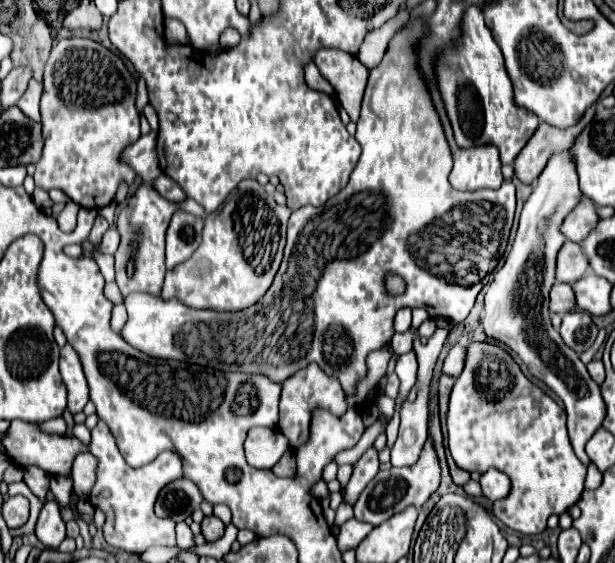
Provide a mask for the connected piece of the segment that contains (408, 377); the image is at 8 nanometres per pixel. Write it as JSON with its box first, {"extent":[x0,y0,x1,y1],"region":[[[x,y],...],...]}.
{"extent":[394,351,416,405],"region":[[[410,351],[406,355],[400,355],[396,359],[396,367],[394,369],[396,369],[398,377],[400,377],[400,395],[396,399],[396,405],[400,405],[406,399],[408,391],[416,383],[416,355],[414,355],[414,351]]]}

